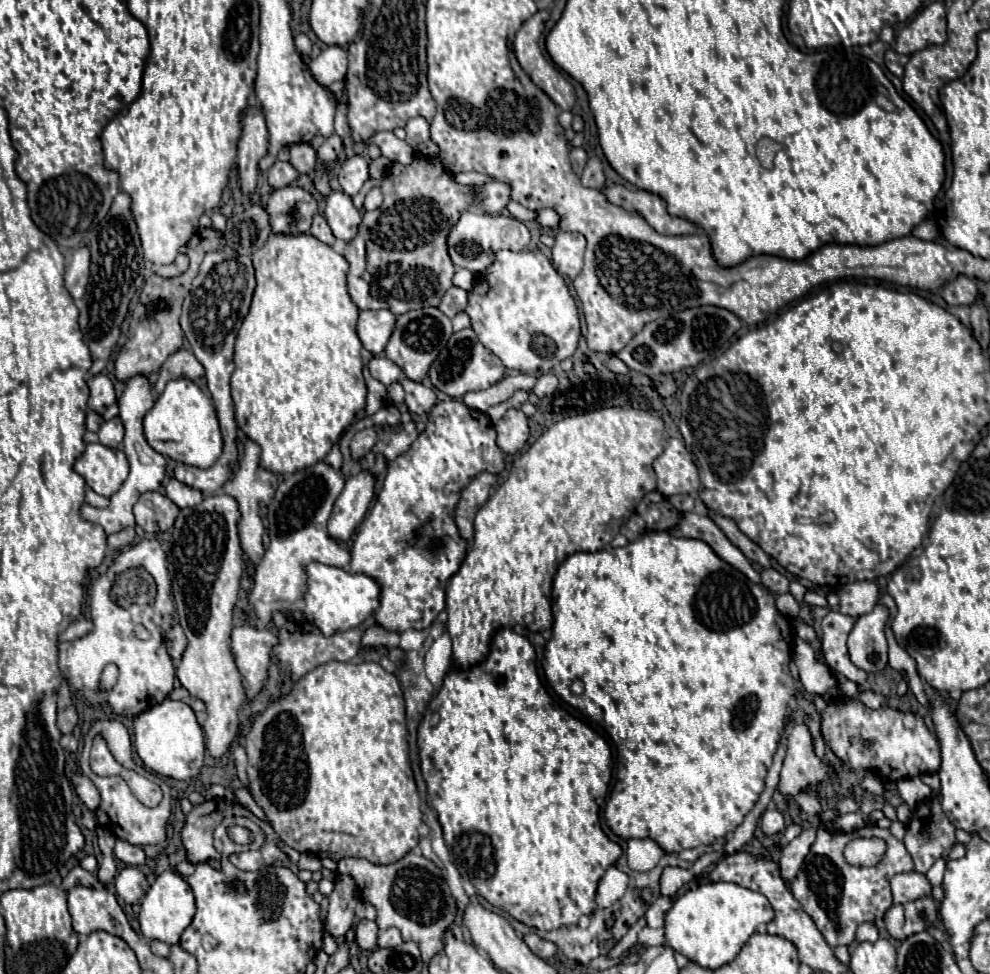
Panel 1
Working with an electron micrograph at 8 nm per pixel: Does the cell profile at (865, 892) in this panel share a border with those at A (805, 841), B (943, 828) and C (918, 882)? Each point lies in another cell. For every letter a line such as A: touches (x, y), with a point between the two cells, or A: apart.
A: touches (809, 850)
B: touches (909, 854)
C: touches (890, 884)

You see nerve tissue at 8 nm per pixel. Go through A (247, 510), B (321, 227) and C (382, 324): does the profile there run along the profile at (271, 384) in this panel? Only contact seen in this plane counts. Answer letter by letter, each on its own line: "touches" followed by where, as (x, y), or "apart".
A: touches (258, 458)
B: touches (319, 241)
C: touches (357, 333)

